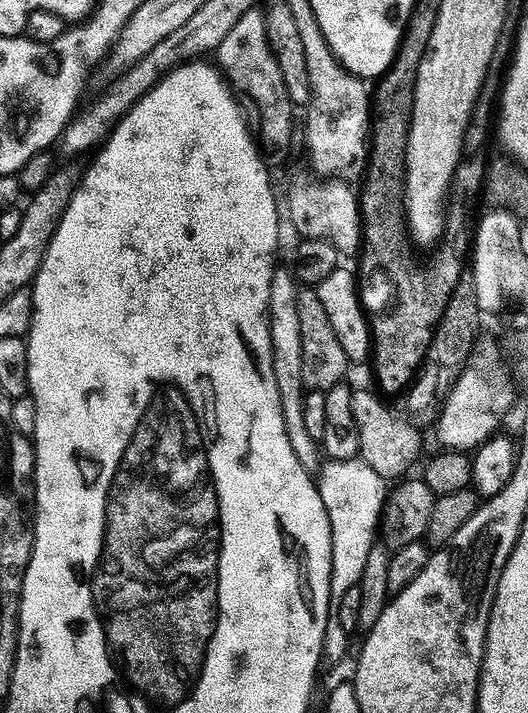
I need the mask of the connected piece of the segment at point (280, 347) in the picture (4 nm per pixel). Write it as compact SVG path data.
M275 269L271 278L270 298L268 299L268 329L272 346L272 365L274 366L275 385L278 386L283 422L295 457L302 462L304 469L313 471L320 462L318 442L306 431L304 416L304 387L301 368L301 331L298 327L296 293L298 286L295 277L288 269Z

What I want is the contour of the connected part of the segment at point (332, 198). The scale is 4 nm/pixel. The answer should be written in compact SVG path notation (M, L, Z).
M332 180L329 182L320 182L316 184L300 184L293 190L288 204L288 212L292 218L292 222L296 227L297 233L301 237L310 240L327 240L339 252L341 257L355 257L362 248L362 221L360 219L360 206L358 196L355 191L351 192L349 185L344 182Z

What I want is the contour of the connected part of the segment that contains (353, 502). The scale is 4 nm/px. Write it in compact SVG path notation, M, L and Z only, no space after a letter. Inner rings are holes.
M359 458L325 461L319 472L317 488L322 494L327 517L330 518L332 542L331 598L328 600L322 650L323 653L325 650L330 659L338 660L345 654L348 644L340 616L342 600L346 592L351 587L353 589L362 579L368 554L374 547L376 529L386 499L386 486L383 477L371 470L369 464Z

